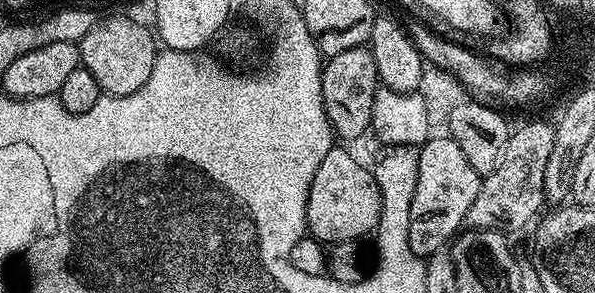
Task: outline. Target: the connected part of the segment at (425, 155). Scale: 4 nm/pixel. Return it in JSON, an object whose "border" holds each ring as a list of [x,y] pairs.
{"border":[[[450,136],[443,138],[428,137],[418,147],[419,163],[417,164],[417,186],[413,193],[412,219],[409,220],[409,245],[413,252],[426,260],[432,254],[440,253],[443,246],[460,233],[467,221],[469,207],[477,200],[481,176],[465,160],[465,152],[457,148]]]}

